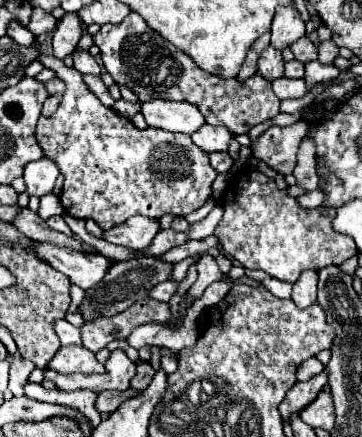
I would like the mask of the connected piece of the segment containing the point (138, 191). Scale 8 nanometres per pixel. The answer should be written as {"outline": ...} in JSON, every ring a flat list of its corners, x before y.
{"outline":[[38,56,38,60,56,72,60,80,66,82,66,92,60,102,60,108,54,116,38,120,36,138,42,144,44,156,54,160,60,172,64,174,64,186,60,194,60,202,64,210,74,218,92,218,104,230,110,226,118,226,118,222,126,222,130,216,148,216,162,218,164,214,186,216,198,210,212,192,212,182,218,172,210,166,208,154,194,146,188,134,174,134,168,130,146,128,138,130,130,120,118,116,112,108,106,108,82,82,82,74,74,68,64,66,62,60,54,56]]}

